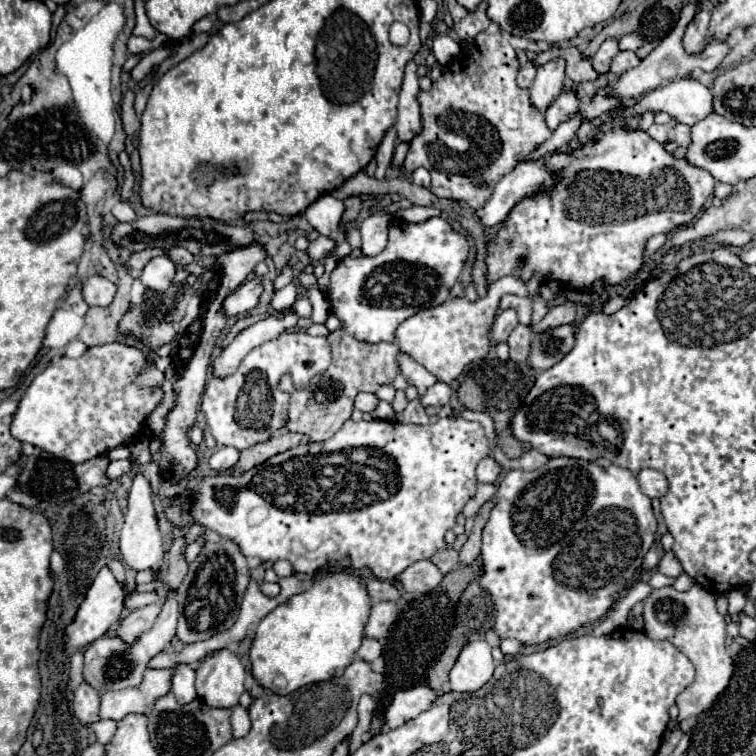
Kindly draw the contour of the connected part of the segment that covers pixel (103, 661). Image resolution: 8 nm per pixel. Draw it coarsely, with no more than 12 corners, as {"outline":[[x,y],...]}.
{"outline":[[175,592],[155,626],[127,644],[115,634],[85,650],[83,676],[99,694],[135,688],[177,628]]}

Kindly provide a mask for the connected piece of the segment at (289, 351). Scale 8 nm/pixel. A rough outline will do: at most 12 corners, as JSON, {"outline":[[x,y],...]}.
{"outline":[[281,334],[211,378],[201,412],[219,446],[283,430],[283,376],[325,372],[325,336]]}

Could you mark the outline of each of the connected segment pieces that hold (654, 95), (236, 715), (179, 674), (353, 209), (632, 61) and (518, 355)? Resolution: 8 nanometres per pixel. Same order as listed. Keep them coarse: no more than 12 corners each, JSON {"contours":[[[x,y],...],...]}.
{"contours":[[[693,78],[651,90],[623,116],[667,112],[693,126],[713,112],[713,94]],[[241,706],[231,712],[233,736],[241,738],[251,728],[249,712]],[[177,666],[171,690],[181,706],[197,698],[195,670]],[[357,196],[345,200],[343,224],[357,220],[361,200]],[[619,52],[609,72],[615,76],[637,68],[635,52]],[[519,324],[511,332],[509,358],[527,362],[531,354],[531,328]]]}

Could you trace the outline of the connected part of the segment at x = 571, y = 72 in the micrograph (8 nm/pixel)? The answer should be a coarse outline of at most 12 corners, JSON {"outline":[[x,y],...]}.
{"outline":[[575,46],[549,48],[533,60],[545,64],[551,58],[565,58],[567,76],[581,84],[597,80],[589,58]]}

